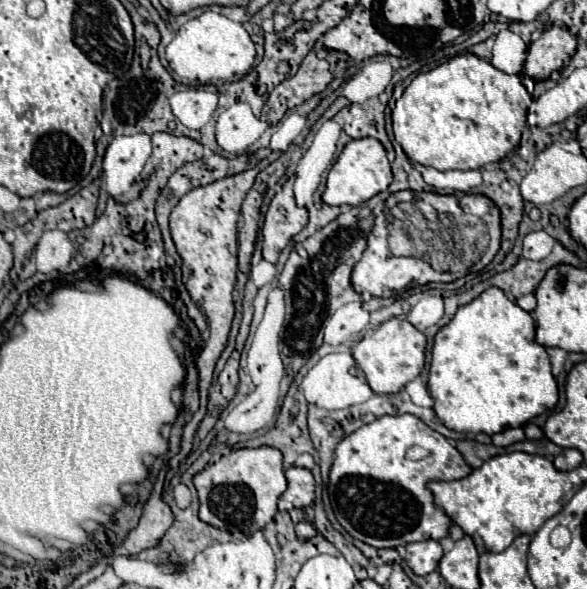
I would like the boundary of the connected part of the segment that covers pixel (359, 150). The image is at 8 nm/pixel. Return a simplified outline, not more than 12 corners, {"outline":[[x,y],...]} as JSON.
{"outline":[[350,140],[322,200],[360,206],[392,182],[384,146]]}

